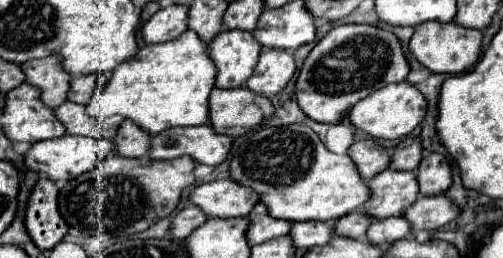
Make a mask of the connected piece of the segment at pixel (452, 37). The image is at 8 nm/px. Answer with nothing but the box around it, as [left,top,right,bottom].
[408,21,482,75]

